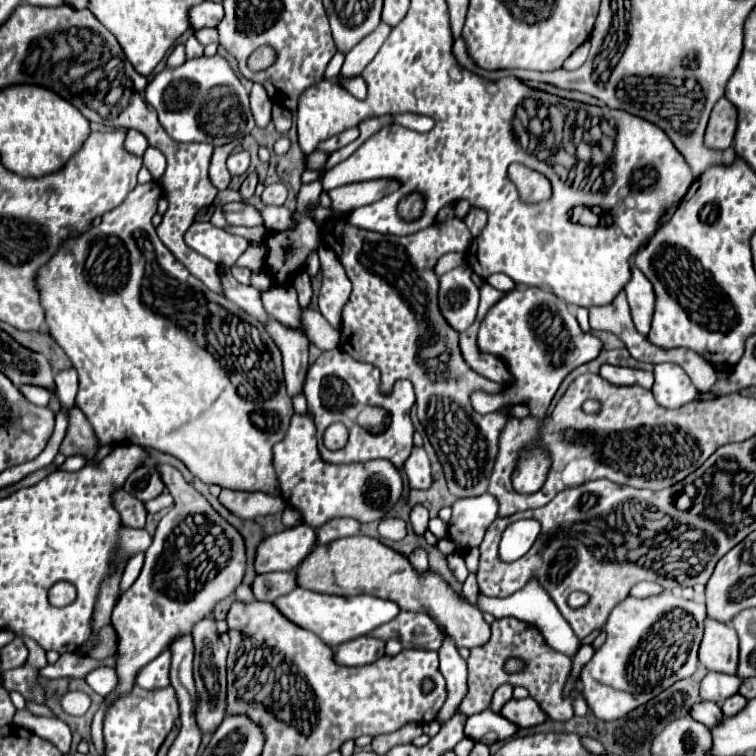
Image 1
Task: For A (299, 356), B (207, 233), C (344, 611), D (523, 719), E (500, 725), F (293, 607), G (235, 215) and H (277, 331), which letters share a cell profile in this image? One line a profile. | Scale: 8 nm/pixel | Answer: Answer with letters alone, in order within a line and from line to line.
A H
B
C F
D
E
G

